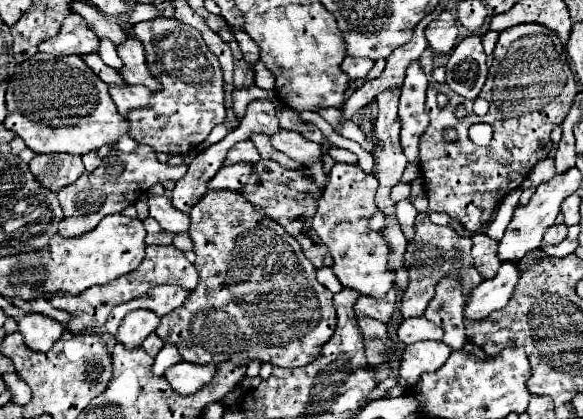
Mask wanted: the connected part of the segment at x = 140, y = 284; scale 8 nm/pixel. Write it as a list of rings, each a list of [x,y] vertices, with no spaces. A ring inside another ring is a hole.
[[[146,246],[146,258],[142,260],[142,264],[134,272],[124,274],[110,284],[92,286],[86,292],[82,292],[80,296],[54,296],[48,302],[54,308],[66,310],[70,314],[70,320],[66,326],[70,332],[84,332],[88,328],[104,326],[106,318],[114,306],[130,302],[130,300],[146,294],[150,288],[154,288],[158,284],[176,284],[176,286],[182,286],[184,290],[194,290],[194,286],[198,284],[198,272],[188,262],[184,252],[176,250],[174,246]]]

